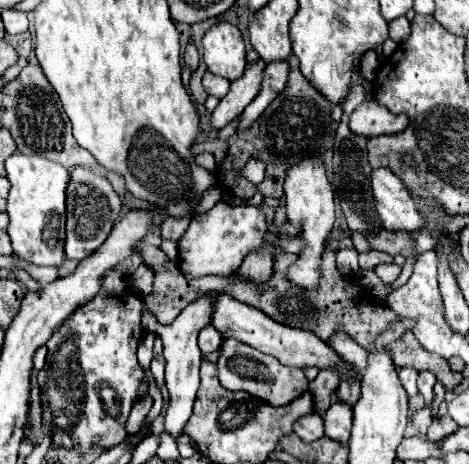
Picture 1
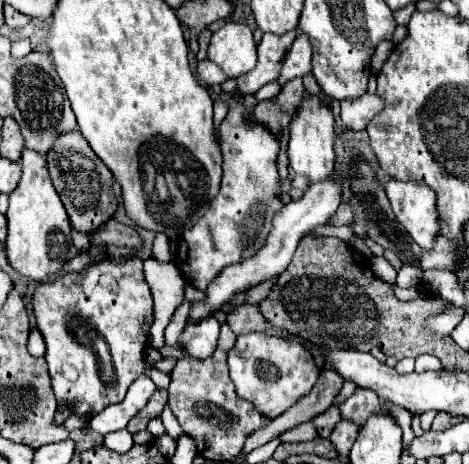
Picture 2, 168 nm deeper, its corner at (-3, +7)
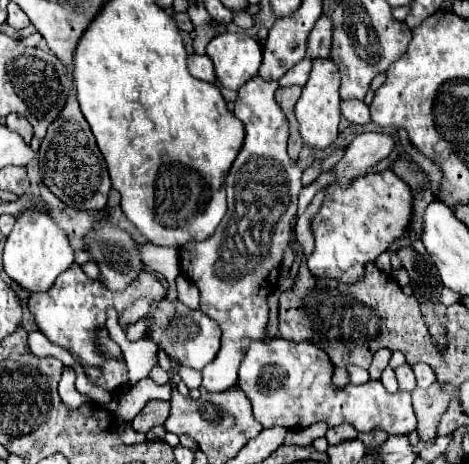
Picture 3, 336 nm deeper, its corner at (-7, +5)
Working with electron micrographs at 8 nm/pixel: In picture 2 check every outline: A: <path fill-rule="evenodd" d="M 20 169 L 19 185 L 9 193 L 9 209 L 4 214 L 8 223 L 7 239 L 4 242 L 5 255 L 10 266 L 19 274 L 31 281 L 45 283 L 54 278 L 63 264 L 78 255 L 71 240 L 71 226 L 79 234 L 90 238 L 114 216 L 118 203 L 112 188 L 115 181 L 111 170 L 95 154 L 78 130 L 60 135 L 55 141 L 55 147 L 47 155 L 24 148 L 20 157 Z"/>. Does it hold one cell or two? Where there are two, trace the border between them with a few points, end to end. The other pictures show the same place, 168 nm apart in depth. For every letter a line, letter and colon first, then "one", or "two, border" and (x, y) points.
A: two, border (46, 155), (50, 179), (71, 225)

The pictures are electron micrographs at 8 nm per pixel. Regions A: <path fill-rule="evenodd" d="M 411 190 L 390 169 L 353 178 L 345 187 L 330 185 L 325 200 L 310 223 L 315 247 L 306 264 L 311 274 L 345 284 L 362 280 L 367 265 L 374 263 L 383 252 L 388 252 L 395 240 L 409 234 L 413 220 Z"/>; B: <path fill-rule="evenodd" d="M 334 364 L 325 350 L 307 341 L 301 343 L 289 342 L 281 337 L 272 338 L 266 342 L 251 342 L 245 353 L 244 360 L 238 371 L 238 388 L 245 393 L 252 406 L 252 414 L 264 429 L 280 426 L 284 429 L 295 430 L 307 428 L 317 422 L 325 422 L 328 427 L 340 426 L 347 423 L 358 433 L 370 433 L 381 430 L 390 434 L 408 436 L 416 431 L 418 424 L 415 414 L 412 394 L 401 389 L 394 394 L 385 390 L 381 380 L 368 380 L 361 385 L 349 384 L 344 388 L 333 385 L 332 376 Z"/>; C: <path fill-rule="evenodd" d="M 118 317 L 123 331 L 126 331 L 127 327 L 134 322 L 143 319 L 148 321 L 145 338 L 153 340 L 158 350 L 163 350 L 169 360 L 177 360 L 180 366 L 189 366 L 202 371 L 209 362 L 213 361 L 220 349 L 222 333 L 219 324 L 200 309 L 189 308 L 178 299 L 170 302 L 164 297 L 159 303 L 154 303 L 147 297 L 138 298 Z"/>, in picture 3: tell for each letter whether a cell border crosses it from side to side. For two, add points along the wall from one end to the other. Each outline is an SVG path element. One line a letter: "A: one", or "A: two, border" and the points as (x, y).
A: one
B: one
C: one

